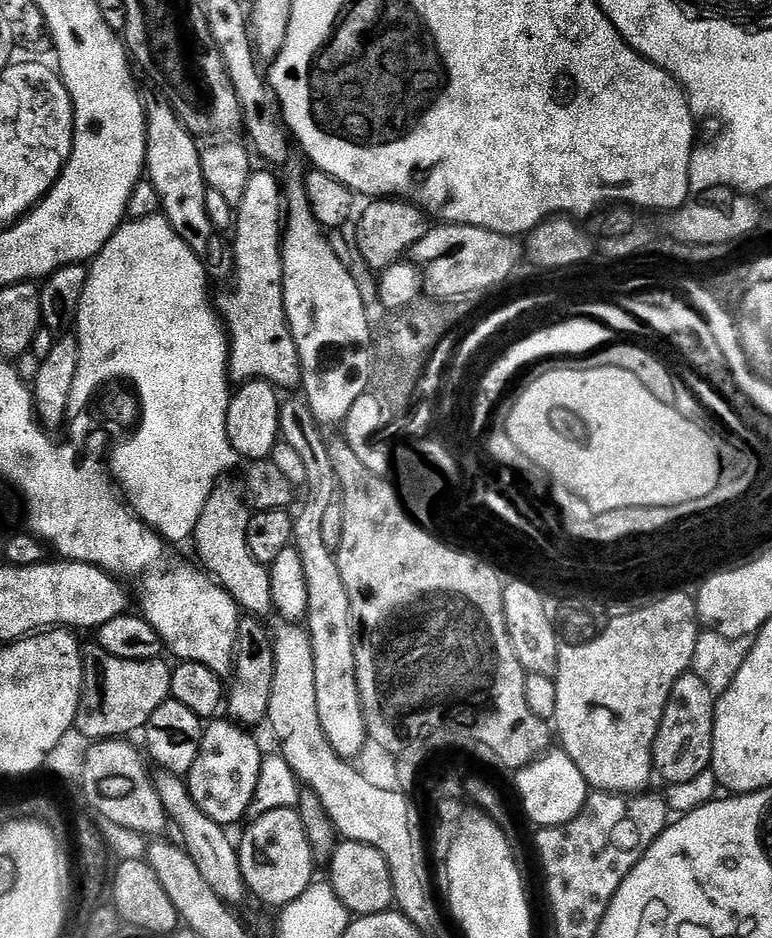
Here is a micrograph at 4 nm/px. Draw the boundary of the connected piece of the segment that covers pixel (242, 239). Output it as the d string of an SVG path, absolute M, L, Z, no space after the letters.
M253 170L248 175L241 204L234 208L235 232L236 241L231 241L230 251L236 288L230 289L221 298L220 304L218 300L218 315L226 329L228 338L228 370L231 379L236 382L288 380L290 387L299 389L301 387L300 359L284 309L284 260L280 256L282 247L282 186L272 173Z

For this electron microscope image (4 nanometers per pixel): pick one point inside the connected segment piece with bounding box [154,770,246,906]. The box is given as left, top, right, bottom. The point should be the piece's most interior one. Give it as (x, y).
(216, 855)

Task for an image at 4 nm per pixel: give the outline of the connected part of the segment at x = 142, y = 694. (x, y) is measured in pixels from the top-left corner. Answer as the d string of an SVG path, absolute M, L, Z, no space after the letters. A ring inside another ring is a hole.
M95 642L85 643L84 653L84 689L80 695L80 709L76 715L75 731L81 732L88 742L99 742L113 738L124 738L127 732L147 729L148 719L172 695L172 668L163 664L163 659L127 660L114 658L114 654L106 654Z

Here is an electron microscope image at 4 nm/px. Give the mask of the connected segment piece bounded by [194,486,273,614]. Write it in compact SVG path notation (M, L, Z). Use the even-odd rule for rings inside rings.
M218 486L210 494L204 507L202 518L194 533L194 545L200 555L199 563L231 594L236 603L248 614L273 611L271 574L265 565L252 557L248 545L248 521L250 510L246 504L238 504L232 498L226 498Z

